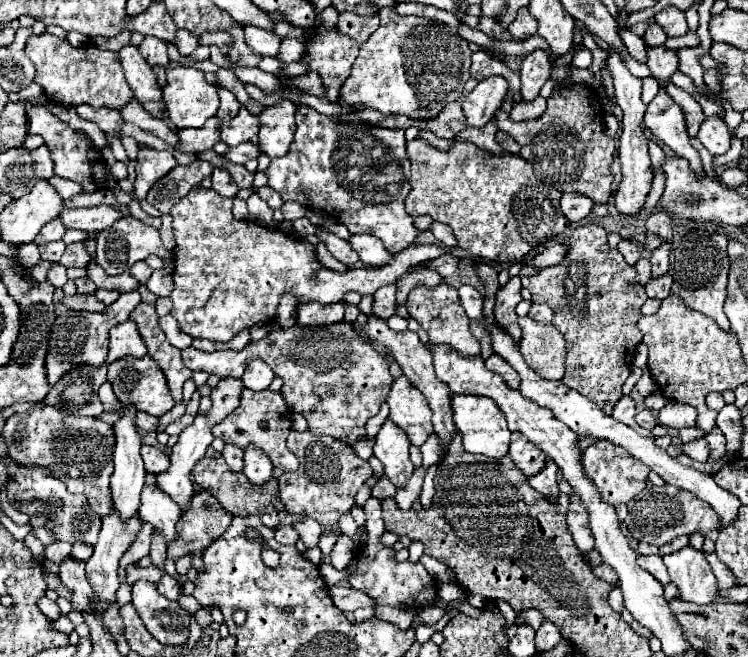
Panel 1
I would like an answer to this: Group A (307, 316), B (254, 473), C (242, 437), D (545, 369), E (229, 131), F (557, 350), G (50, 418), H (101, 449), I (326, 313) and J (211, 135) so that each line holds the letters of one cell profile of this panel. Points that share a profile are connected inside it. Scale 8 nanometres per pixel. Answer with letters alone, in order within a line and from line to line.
A I
B
C
D F
E
G H
J

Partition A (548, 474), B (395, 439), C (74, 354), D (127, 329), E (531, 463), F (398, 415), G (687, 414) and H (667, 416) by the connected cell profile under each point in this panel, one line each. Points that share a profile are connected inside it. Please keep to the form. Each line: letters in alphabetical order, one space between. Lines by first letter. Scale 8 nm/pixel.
A
B
C
D
E
F
G H

